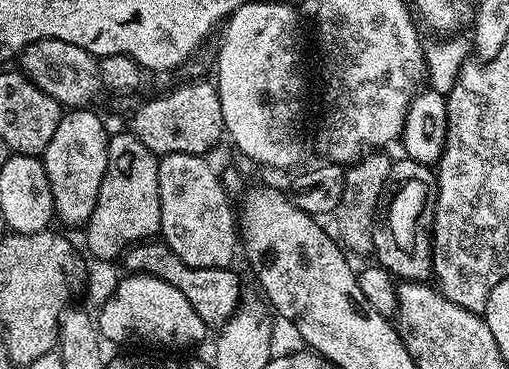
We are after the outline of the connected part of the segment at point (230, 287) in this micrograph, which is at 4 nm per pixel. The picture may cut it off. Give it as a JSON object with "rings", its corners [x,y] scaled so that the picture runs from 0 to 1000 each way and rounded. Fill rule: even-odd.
{"rings":[[[289,653],[259,664],[240,688],[236,713],[238,721],[250,724],[246,729],[250,737],[265,745],[297,745],[314,762],[330,762],[338,783],[354,783],[354,794],[369,805],[369,827],[385,837],[393,870],[401,870],[413,892],[434,889],[436,878],[448,873],[479,810],[475,767],[468,759],[460,729],[371,724],[361,718],[361,707],[354,707],[354,696],[346,696],[346,686],[322,653]]]}

